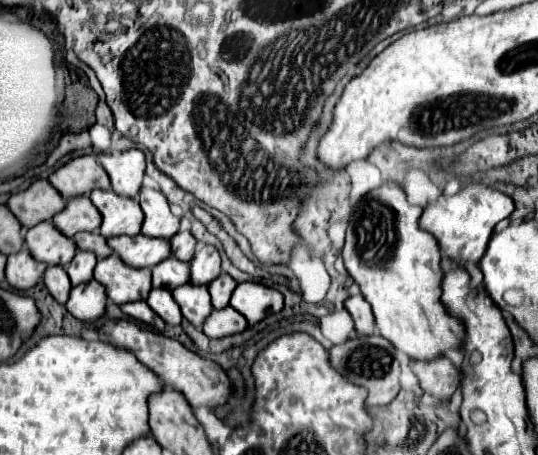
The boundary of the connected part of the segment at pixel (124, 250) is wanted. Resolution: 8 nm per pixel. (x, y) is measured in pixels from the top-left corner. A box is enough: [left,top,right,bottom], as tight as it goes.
[108,236,170,268]

